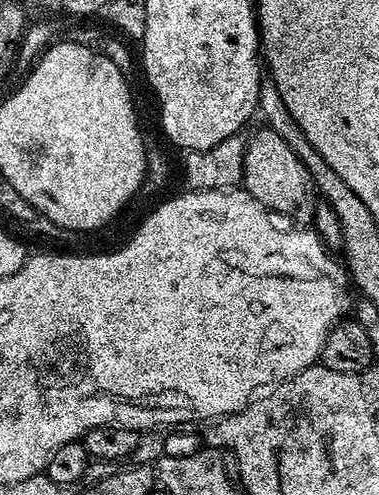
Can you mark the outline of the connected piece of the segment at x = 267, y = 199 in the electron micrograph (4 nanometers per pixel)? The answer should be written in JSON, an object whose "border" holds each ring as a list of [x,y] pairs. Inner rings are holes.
{"border":[[[266,126],[259,129],[245,140],[243,150],[243,182],[244,192],[248,192],[261,206],[270,212],[279,212],[282,216],[290,216],[292,221],[307,226],[314,221],[317,193],[315,183],[301,158],[293,154],[293,150],[281,138],[281,134],[273,134]]]}

